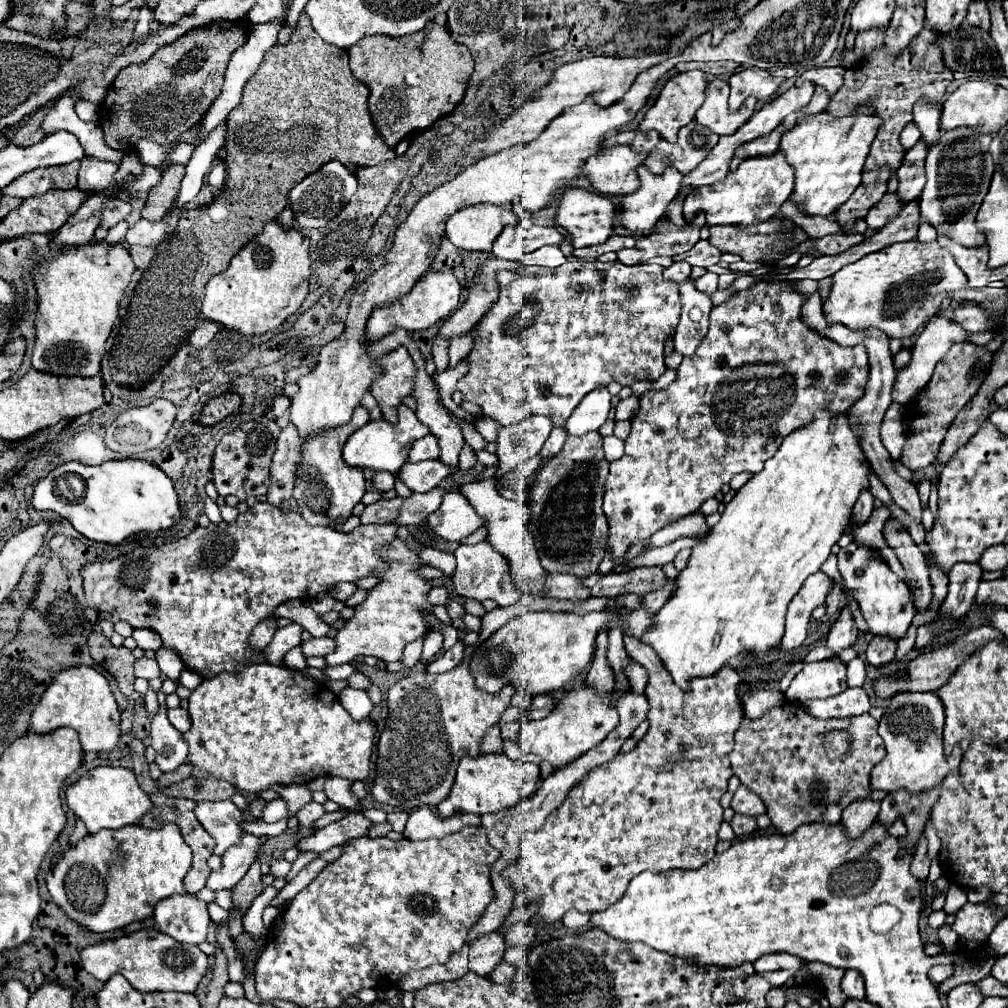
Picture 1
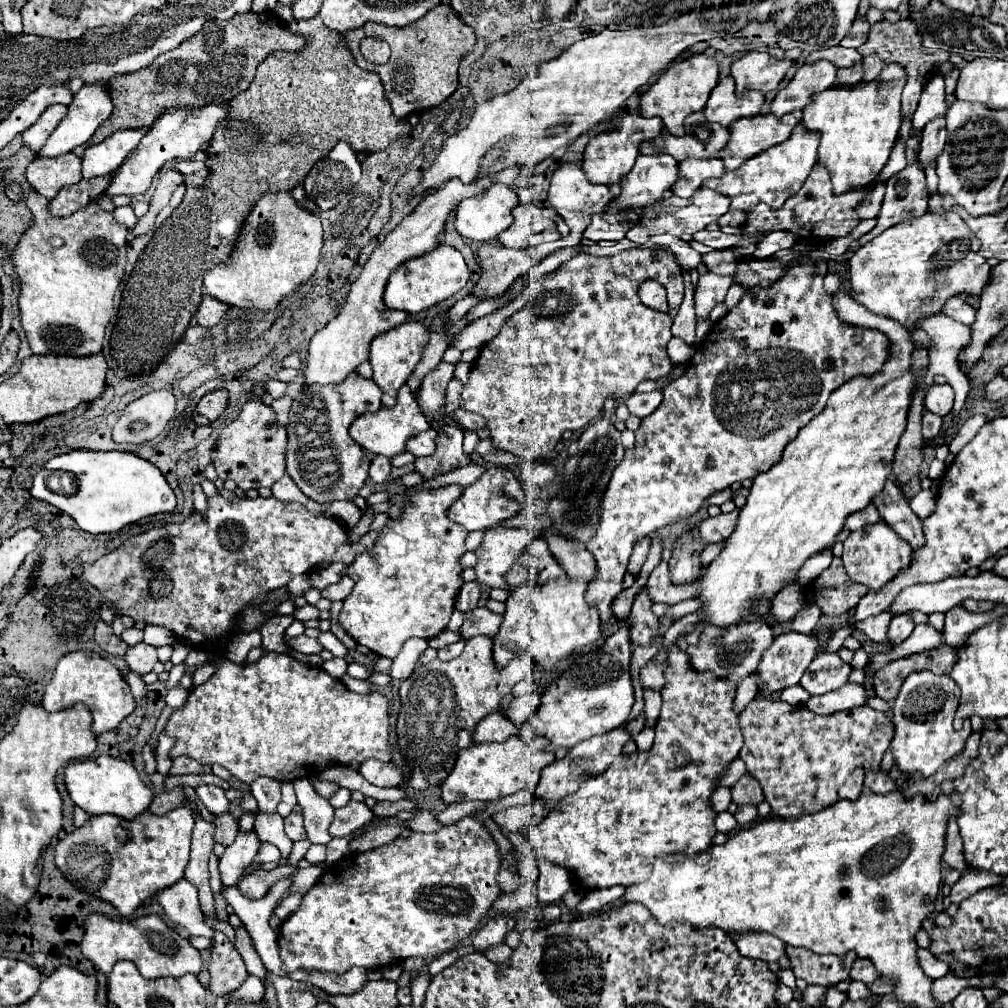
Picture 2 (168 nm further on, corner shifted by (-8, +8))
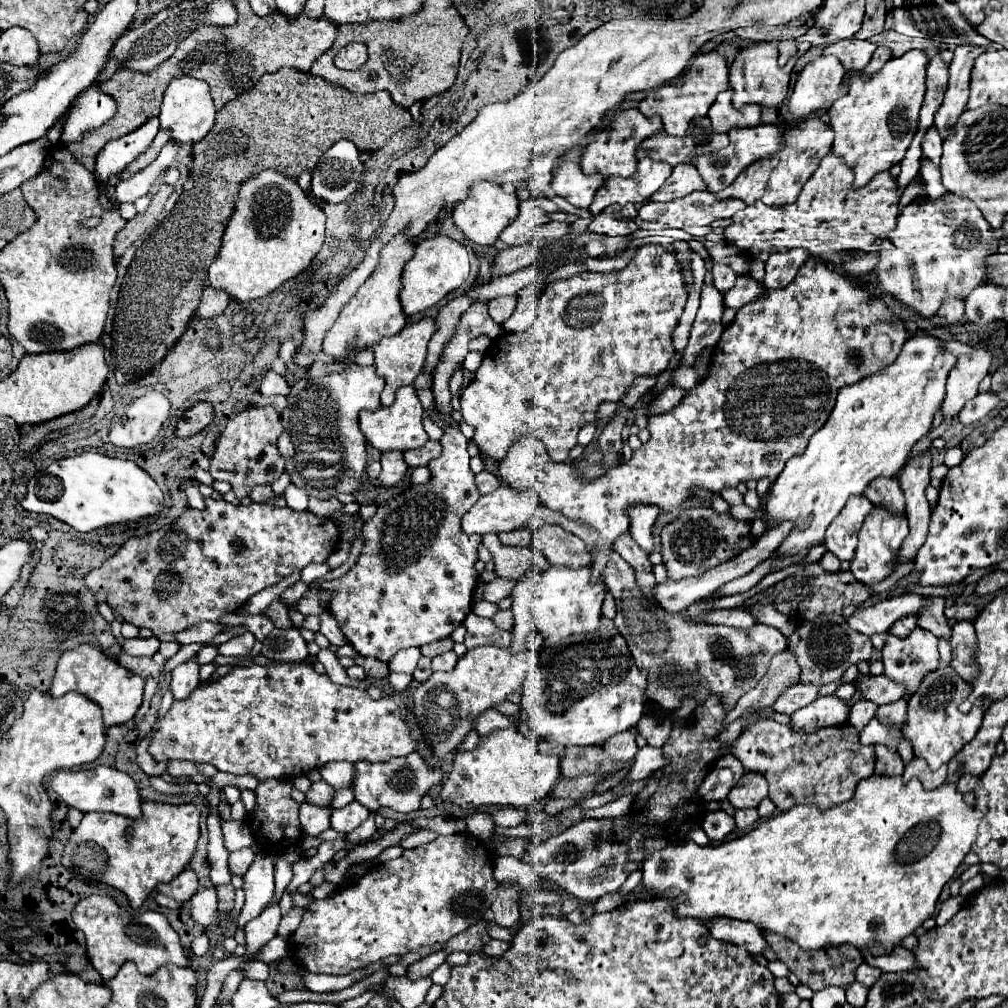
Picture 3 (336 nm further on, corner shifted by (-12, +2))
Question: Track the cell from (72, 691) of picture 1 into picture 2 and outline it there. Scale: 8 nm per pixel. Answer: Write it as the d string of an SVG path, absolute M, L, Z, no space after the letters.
M77 650L59 660L55 674L45 688L43 702L41 702L41 706L47 712L59 712L59 710L71 708L73 704L85 704L91 710L93 714L91 730L95 736L109 732L109 730L117 730L121 720L125 720L135 708L133 696L121 672L107 658L91 650Z

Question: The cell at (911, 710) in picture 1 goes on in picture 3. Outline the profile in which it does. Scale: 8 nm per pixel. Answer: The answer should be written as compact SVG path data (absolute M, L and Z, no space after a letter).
M951 666L939 668L925 682L921 690L909 698L909 724L903 734L911 740L913 752L917 758L929 762L931 770L937 770L941 764L947 764L973 736L977 734L983 718L983 700L981 706L973 706L967 714L959 712L959 704L971 694L971 684L965 682Z

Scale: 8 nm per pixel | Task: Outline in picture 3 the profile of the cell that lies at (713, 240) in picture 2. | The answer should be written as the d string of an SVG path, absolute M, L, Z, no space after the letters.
M829 152L819 168L813 172L813 176L807 180L807 184L803 186L801 194L797 196L797 200L793 204L785 204L785 206L765 206L763 202L755 202L751 206L747 206L745 210L739 210L731 220L731 224L723 230L725 240L729 244L735 244L741 250L747 250L749 256L767 262L767 258L773 252L787 252L791 248L805 248L809 254L821 258L823 262L831 262L831 264L843 264L845 260L845 252L871 252L871 250L881 250L887 244L887 234L891 228L895 228L897 224L897 216L899 216L899 194L897 194L897 180L889 174L877 174L867 186L855 188L853 186L854 173L849 166L839 156L835 156L833 152Z

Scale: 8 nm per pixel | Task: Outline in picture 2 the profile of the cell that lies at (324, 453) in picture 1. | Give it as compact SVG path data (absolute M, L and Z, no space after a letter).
M353 374L345 380L345 384L341 384L341 388L333 388L333 386L303 388L301 394L293 400L293 406L289 412L289 426L287 426L287 438L289 438L289 442L287 442L287 472L305 496L309 496L311 500L315 500L319 504L329 504L335 500L351 500L365 486L371 460L351 440L349 426L361 414L377 412L381 408L381 394L383 392L377 388L377 384L373 380L365 380L363 376Z

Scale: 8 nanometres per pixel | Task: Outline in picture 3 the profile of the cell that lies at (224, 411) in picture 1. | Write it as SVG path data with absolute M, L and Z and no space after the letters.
M197 402L177 422L175 436L177 438L189 438L189 436L201 432L211 420L213 420L213 406L209 402Z

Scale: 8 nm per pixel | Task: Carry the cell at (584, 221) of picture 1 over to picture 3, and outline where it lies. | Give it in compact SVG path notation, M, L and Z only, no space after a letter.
M559 162L553 168L551 188L557 196L573 202L573 206L589 208L593 194L603 186L603 182L605 180L601 174L583 174L577 162Z

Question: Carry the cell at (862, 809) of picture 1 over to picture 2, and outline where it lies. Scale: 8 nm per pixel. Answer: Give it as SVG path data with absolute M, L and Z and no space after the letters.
M877 770L877 772L869 772L869 774L865 776L865 786L867 786L871 792L881 794L881 796L891 794L891 792L897 790L897 784L895 784L887 774L883 774L881 770Z

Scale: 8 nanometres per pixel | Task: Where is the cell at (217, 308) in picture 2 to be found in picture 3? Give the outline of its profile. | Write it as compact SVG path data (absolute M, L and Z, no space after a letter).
M205 286L199 308L197 308L197 316L201 318L213 318L217 314L221 314L229 304L229 294L225 290L217 290L213 286Z

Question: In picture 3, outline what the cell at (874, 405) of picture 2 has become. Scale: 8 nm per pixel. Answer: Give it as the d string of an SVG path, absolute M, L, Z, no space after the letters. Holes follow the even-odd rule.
M925 332L925 334L911 336L905 342L899 358L891 366L887 366L885 370L881 370L877 374L863 378L857 384L843 386L839 390L837 404L835 404L829 420L825 422L825 426L821 430L817 430L811 436L805 454L789 460L785 464L785 468L779 474L779 478L771 490L771 496L765 504L767 528L779 526L785 520L797 522L795 528L791 530L791 534L781 544L781 548L775 552L775 558L779 558L783 554L797 554L805 548L813 548L813 546L823 544L823 536L825 536L827 526L843 510L849 496L861 496L865 486L873 478L879 478L879 476L891 478L891 476L895 476L895 472L901 470L913 444L917 440L921 440L931 430L933 416L945 398L947 376L955 364L957 364L957 356L949 354L939 338ZM809 518L811 518L811 524L805 526L803 522Z

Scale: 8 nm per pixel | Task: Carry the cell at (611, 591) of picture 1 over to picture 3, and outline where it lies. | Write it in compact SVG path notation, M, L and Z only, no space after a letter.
M555 524L537 528L533 532L531 548L539 552L543 558L547 558L549 564L553 566L559 564L581 568L591 564L591 554L587 552L583 540L571 532L565 532L561 526Z

